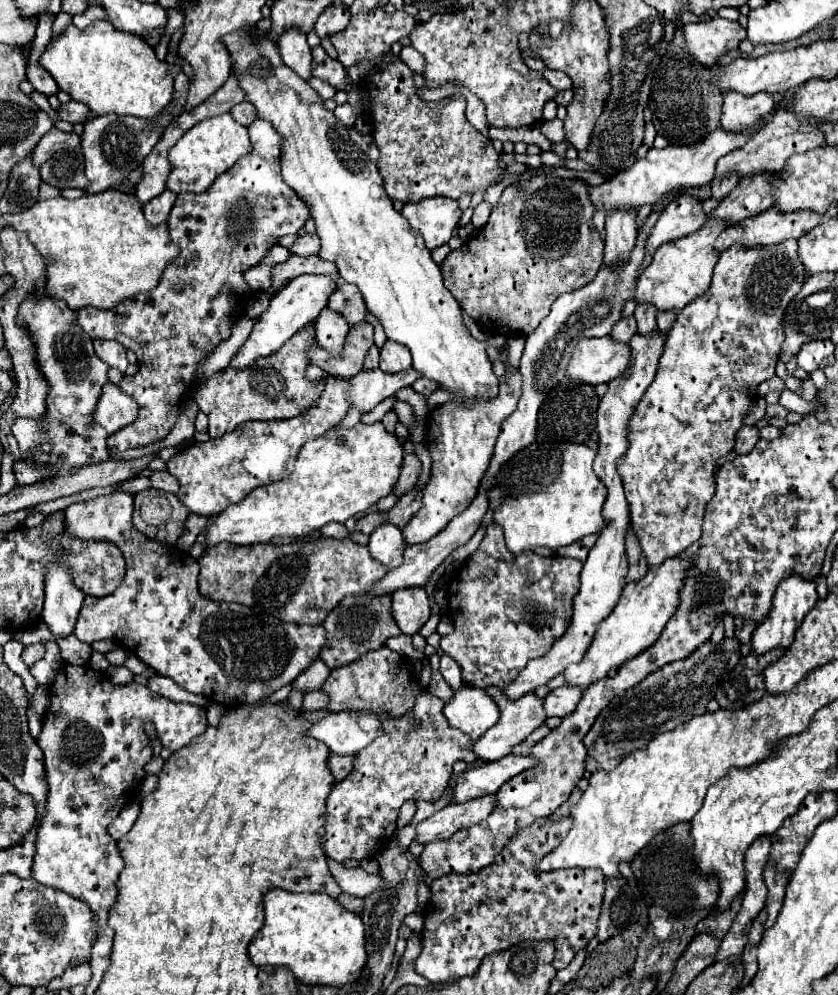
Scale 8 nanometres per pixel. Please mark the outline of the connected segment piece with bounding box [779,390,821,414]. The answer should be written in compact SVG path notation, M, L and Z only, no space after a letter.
M783 390L781 392L781 400L779 400L781 406L785 406L787 410L793 410L793 412L799 412L799 414L811 414L813 410L819 410L820 404L815 400L808 402L801 400L797 394L793 394L791 390Z

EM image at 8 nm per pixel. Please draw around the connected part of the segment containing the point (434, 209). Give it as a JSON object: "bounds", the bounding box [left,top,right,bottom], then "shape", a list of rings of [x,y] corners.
{"bounds":[401,198,461,250],"shape":[[[423,198],[421,202],[407,202],[401,214],[415,230],[421,232],[429,250],[449,242],[461,216],[457,200],[451,198]]]}

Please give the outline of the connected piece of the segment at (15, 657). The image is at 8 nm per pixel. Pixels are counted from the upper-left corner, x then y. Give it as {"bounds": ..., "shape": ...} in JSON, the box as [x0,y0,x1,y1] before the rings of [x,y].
{"bounds":[3,640,37,698],"shape":[[[11,640],[3,646],[3,658],[5,658],[5,664],[23,680],[25,688],[27,688],[27,694],[31,698],[31,694],[35,692],[37,688],[37,680],[31,676],[29,672],[29,666],[25,666],[25,662],[21,660],[21,652],[23,652],[23,644],[19,640]]]}

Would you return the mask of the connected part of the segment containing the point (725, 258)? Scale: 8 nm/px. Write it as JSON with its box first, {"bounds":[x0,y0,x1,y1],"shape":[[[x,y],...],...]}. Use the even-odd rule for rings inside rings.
{"bounds":[617,240,807,568],"shape":[[[797,240],[759,248],[731,246],[719,256],[711,288],[677,314],[667,334],[655,380],[631,416],[629,448],[617,464],[631,508],[631,526],[649,568],[675,558],[699,540],[705,506],[715,494],[717,460],[733,450],[735,434],[757,398],[757,386],[775,376],[775,364],[785,338],[783,314],[805,278],[807,274],[797,256]]]}

